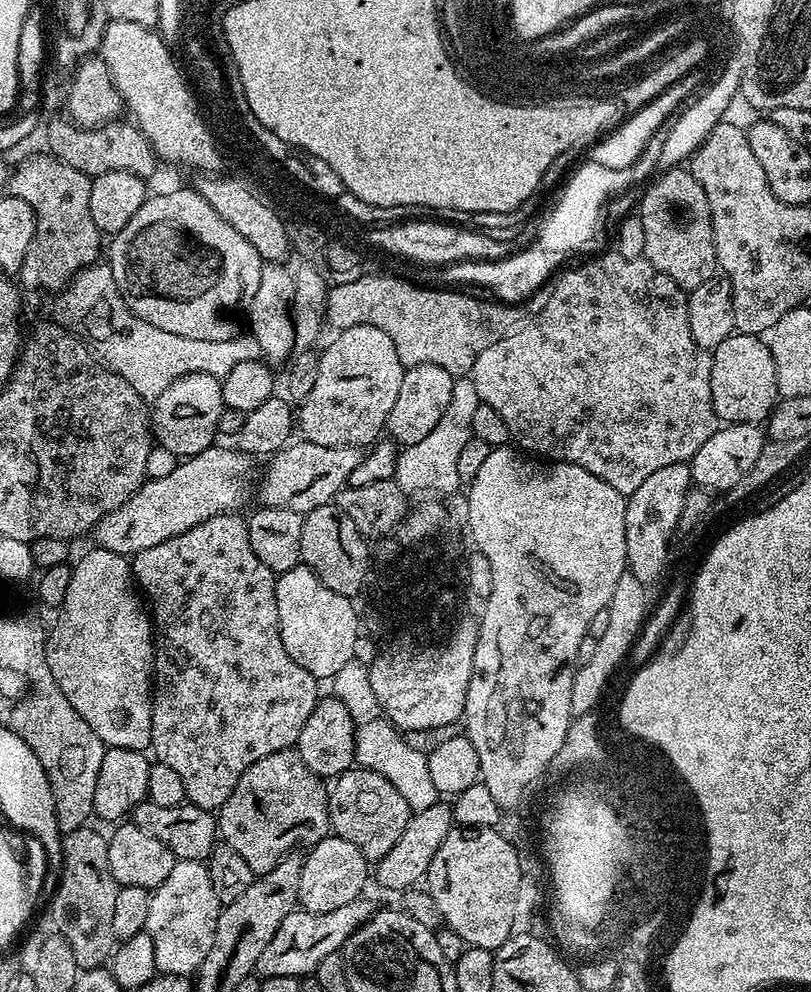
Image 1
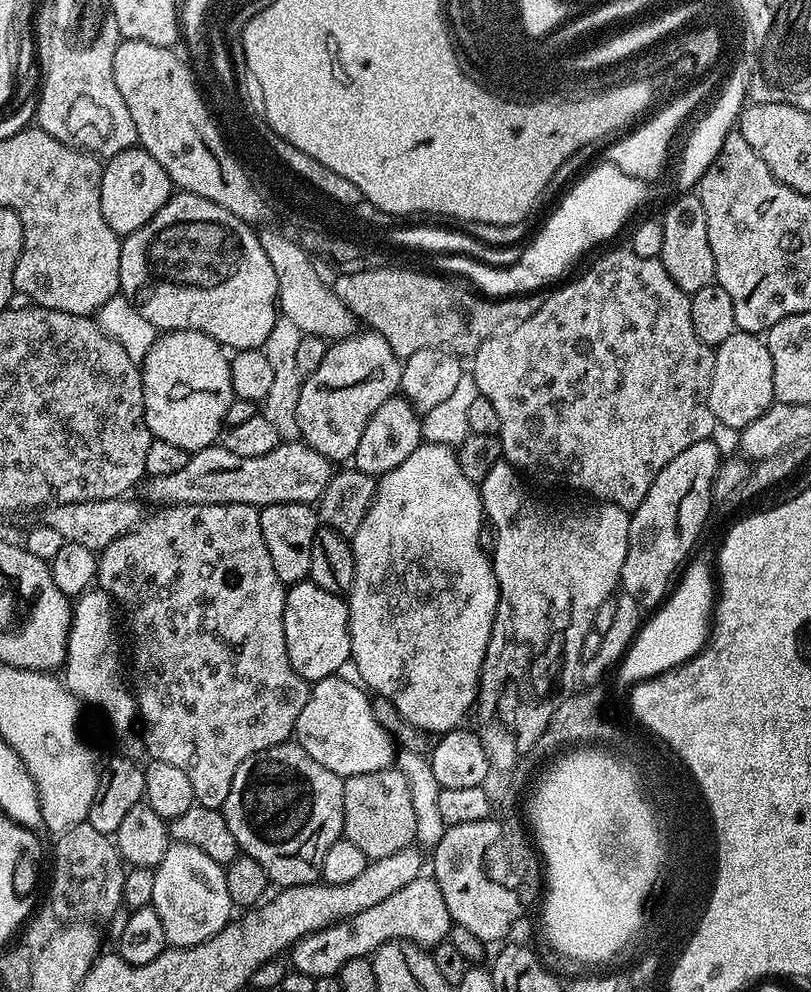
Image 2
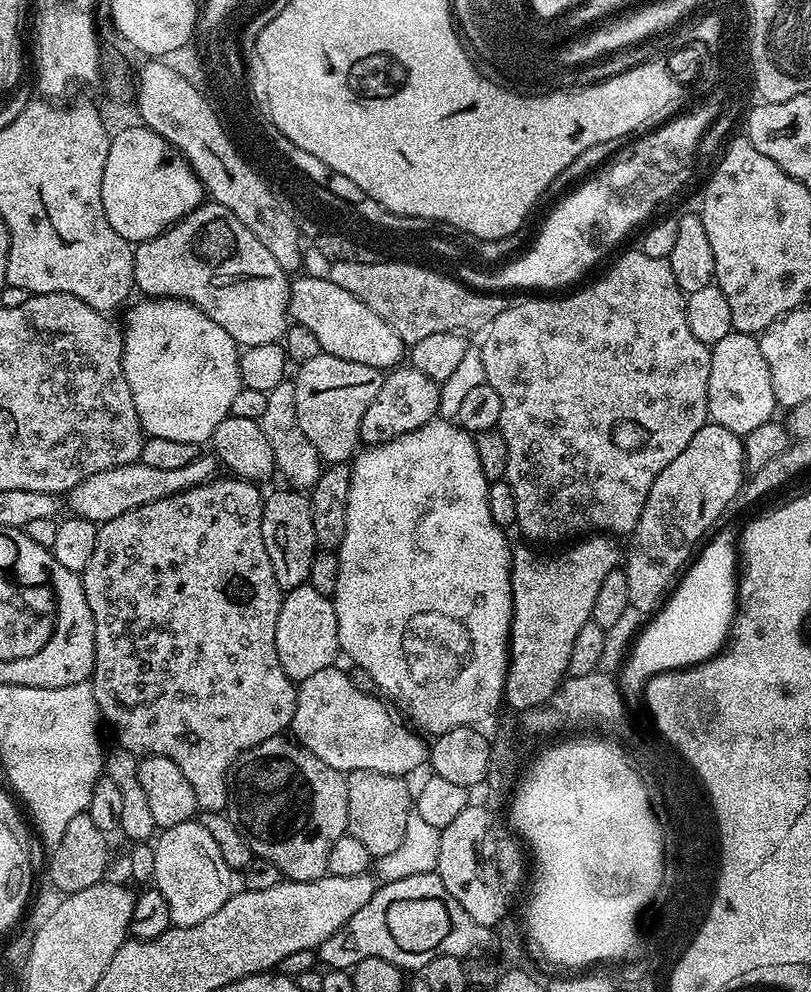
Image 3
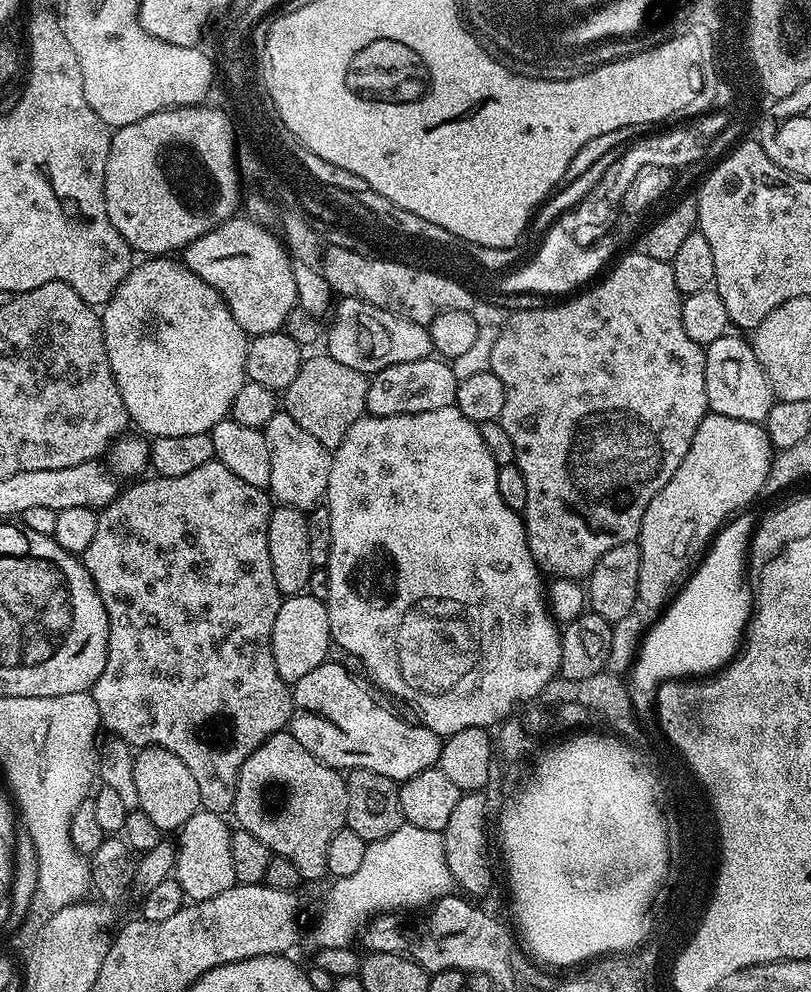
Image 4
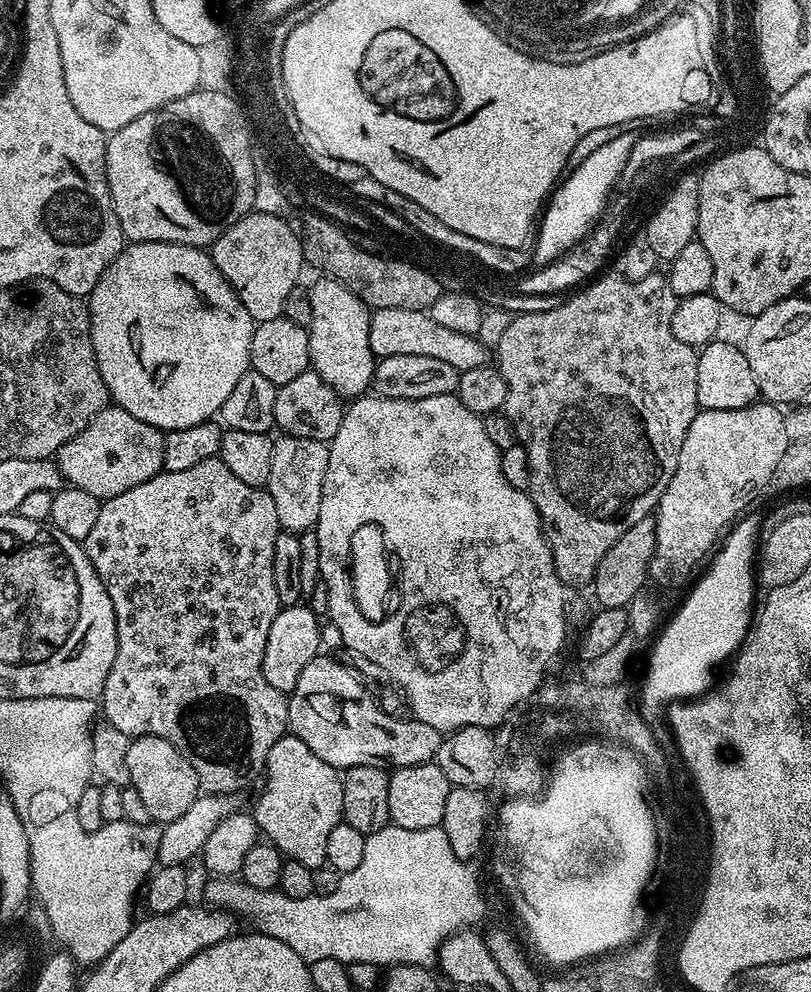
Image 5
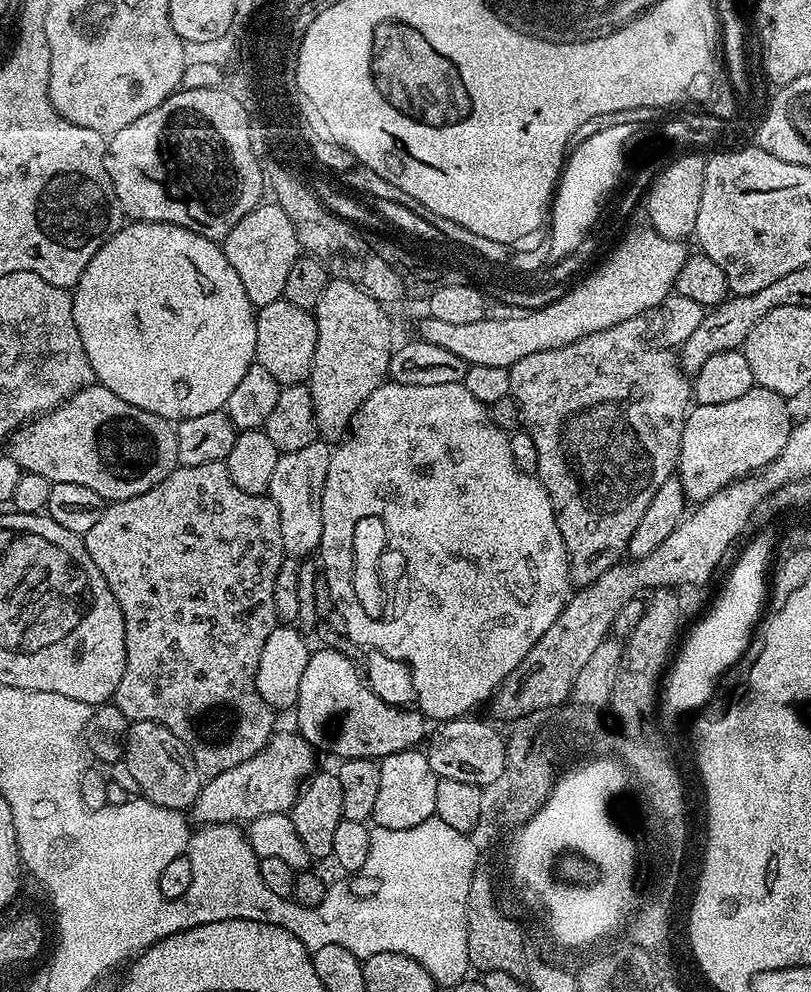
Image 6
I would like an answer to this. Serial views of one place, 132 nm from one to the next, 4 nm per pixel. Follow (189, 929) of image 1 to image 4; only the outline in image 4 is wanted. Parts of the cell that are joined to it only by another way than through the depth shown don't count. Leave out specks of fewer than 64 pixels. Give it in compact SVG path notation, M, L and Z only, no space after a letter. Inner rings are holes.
M201 810L195 812L178 829L180 840L175 841L174 879L189 901L209 900L222 894L222 890L230 890L237 884L234 878L234 861L230 859L230 838L233 829L228 828L228 824L224 820L227 819L219 812Z

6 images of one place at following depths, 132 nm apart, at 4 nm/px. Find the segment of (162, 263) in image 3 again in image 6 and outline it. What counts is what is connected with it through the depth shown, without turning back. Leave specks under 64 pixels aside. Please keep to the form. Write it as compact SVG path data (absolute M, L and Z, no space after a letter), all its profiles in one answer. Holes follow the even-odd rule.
M262 202L257 208L250 210L250 214L246 214L246 218L242 218L242 222L238 222L238 226L234 226L234 230L230 230L230 234L224 237L222 247L230 266L234 266L238 278L242 278L242 290L246 290L246 298L250 298L257 309L270 306L270 302L283 297L290 266L294 266L294 262L302 255L294 222L286 218L286 210L279 208L275 202Z

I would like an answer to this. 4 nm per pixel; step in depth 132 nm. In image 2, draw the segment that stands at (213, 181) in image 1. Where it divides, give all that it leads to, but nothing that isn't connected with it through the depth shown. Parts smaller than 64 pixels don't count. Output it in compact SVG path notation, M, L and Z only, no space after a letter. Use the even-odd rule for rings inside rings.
M276 228L259 229L262 250L274 266L274 278L278 278L278 308L283 316L290 318L294 326L300 328L306 336L321 336L324 340L335 342L345 340L357 331L358 321L329 285L323 284L315 270L313 257L300 242L291 240L284 232Z

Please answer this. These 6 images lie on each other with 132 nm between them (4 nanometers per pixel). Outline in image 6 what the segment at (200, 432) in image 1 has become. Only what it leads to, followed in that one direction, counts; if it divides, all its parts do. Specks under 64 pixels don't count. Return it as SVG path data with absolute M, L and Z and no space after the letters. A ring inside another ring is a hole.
M149 220L125 223L124 227L118 229L106 241L102 250L98 250L98 254L90 258L86 270L82 270L82 278L76 283L72 292L72 309L74 326L78 326L78 334L82 338L82 350L86 350L86 358L92 367L93 377L114 394L118 394L118 398L130 402L130 406L138 406L142 410L153 412L173 422L198 418L198 414L221 411L224 403L230 398L234 386L238 386L242 374L250 370L256 358L257 309L250 302L250 298L246 298L246 290L242 290L242 278L238 278L234 266L230 266L223 247L217 241L202 234L194 234L194 230L186 230L182 226Z

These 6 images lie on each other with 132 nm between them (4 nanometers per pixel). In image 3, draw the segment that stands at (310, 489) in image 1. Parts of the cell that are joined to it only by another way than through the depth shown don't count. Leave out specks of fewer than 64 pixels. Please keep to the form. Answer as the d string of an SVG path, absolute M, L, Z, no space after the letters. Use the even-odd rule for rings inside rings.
M197 454L194 462L189 462L178 470L157 470L155 466L146 466L139 462L102 470L74 486L72 491L67 493L66 504L68 500L71 511L87 520L103 522L118 518L118 514L126 514L126 510L138 510L138 506L148 506L150 502L170 498L213 479L217 475L218 461L215 455L207 455Z

